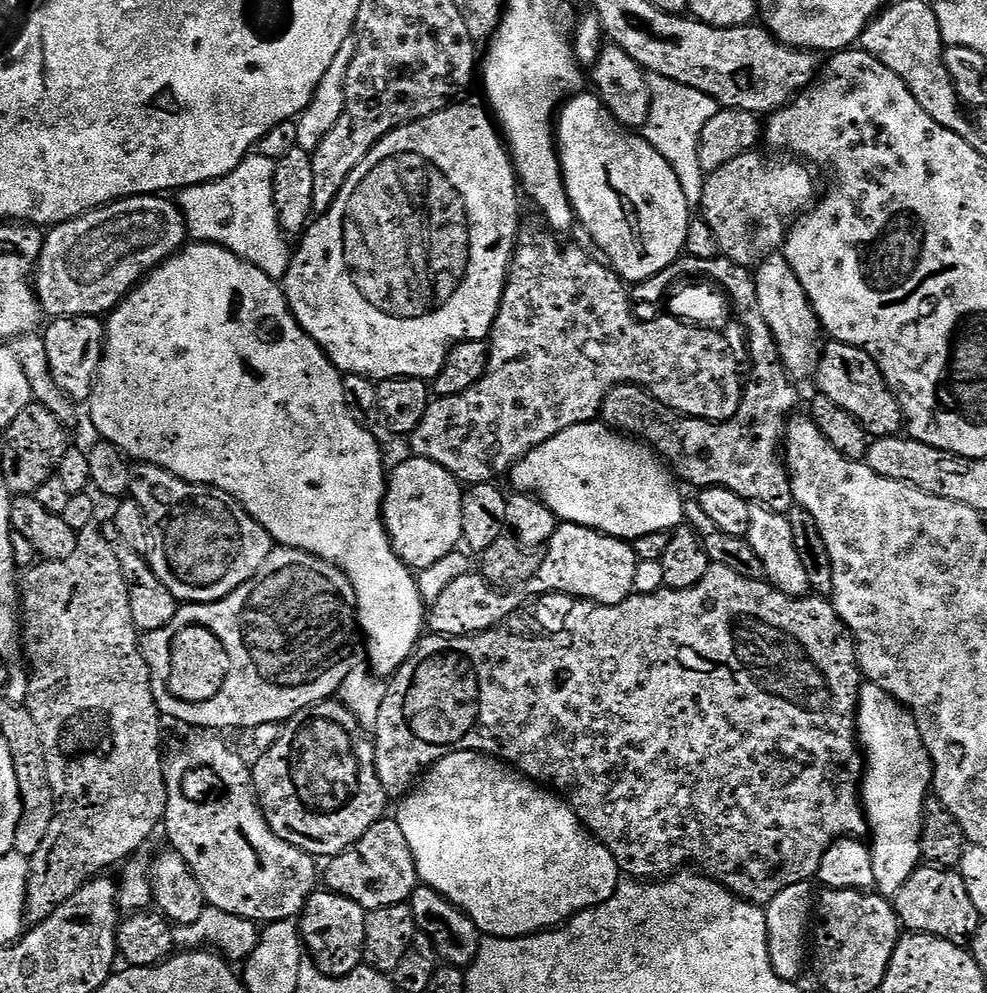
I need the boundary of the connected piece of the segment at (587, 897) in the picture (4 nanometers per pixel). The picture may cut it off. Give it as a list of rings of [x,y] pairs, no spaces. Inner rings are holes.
[[[452,752],[449,756],[443,756],[397,804],[400,805],[394,812],[394,818],[398,826],[402,826],[402,834],[406,834],[410,854],[416,863],[419,883],[423,887],[438,890],[438,894],[442,894],[451,904],[461,908],[485,937],[513,940],[519,936],[534,936],[537,932],[559,928],[579,912],[585,912],[587,908],[596,908],[602,902],[606,902],[622,882],[622,873],[618,862],[614,862],[614,854],[610,854],[608,847],[585,828],[566,801],[560,799],[555,792],[523,776],[504,761],[497,760],[495,756],[488,756],[485,752]]]

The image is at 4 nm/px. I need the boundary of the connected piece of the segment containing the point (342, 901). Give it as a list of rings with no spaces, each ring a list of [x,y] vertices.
[[[317,890],[311,898],[304,903],[304,911],[298,917],[300,926],[300,938],[304,941],[307,955],[316,969],[327,976],[345,976],[364,964],[364,943],[366,942],[366,910],[358,906],[345,896],[339,896],[337,892]]]

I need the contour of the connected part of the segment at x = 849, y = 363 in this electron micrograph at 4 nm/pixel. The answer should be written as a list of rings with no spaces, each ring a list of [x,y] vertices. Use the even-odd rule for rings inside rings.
[[[832,342],[821,351],[820,364],[816,367],[814,377],[815,391],[821,396],[830,398],[830,402],[842,406],[846,414],[854,417],[860,423],[869,437],[894,436],[901,431],[902,413],[900,404],[896,401],[884,375],[878,366],[861,348],[849,344]]]

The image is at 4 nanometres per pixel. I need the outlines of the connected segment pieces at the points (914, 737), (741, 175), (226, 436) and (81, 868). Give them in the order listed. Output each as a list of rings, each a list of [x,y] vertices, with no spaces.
[[[864,682],[860,685],[856,735],[862,749],[862,803],[868,818],[875,891],[895,898],[906,878],[922,864],[920,839],[925,801],[932,782],[932,759],[912,713],[877,684]]]
[[[743,152],[734,162],[726,162],[716,172],[707,173],[698,205],[699,215],[717,239],[719,255],[749,270],[783,249],[794,221],[809,211],[817,199],[813,169],[807,163],[788,158],[785,164],[768,168],[758,153]]]
[[[192,242],[180,249],[176,255],[164,261],[158,268],[147,273],[119,304],[106,320],[104,337],[104,357],[100,360],[100,370],[92,394],[86,401],[92,424],[101,441],[108,441],[125,457],[142,464],[153,464],[186,482],[205,484],[211,488],[230,494],[262,525],[273,541],[282,548],[297,548],[314,554],[334,566],[338,566],[350,578],[356,591],[356,615],[361,633],[368,635],[367,663],[381,678],[391,678],[410,659],[426,632],[426,603],[419,592],[417,577],[413,569],[403,564],[392,549],[388,531],[384,529],[382,505],[386,491],[386,468],[380,444],[372,437],[373,433],[358,423],[346,406],[346,394],[342,390],[344,376],[328,361],[328,355],[308,337],[302,326],[288,309],[284,289],[277,281],[250,262],[238,258],[230,250],[217,244]]]
[[[93,522],[86,526],[76,537],[74,554],[65,560],[46,560],[37,563],[23,573],[22,583],[19,585],[20,603],[22,605],[22,652],[26,657],[27,667],[30,669],[28,677],[28,699],[26,707],[28,713],[38,722],[38,734],[42,738],[44,757],[48,767],[48,781],[56,799],[56,813],[54,822],[48,831],[48,843],[44,856],[44,881],[40,888],[36,882],[28,885],[28,903],[24,905],[24,914],[29,925],[41,924],[55,910],[57,904],[76,893],[89,880],[107,873],[111,864],[123,865],[129,858],[135,857],[136,852],[152,836],[155,828],[161,827],[168,801],[168,783],[164,780],[166,771],[165,761],[160,761],[160,720],[162,713],[154,702],[152,693],[152,679],[148,673],[148,664],[144,660],[142,651],[142,636],[134,626],[134,618],[130,614],[130,598],[128,587],[124,581],[124,572],[116,557],[113,541],[107,540],[101,525]]]

